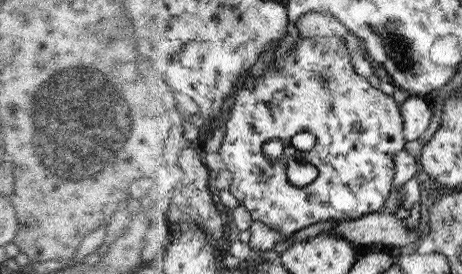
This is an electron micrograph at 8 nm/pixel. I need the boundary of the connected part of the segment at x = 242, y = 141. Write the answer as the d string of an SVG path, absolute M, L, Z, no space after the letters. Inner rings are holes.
M294 33L279 52L286 52L288 59L284 63L273 63L274 68L267 67L265 75L252 77L245 82L244 87L237 93L236 103L231 111L231 116L227 121L227 134L224 140L223 146L219 151L222 161L224 161L226 167L233 174L233 183L230 187L230 191L240 201L240 205L247 207L252 213L255 221L261 221L271 225L274 229L284 233L289 240L292 235L296 235L298 231L310 227L310 225L316 225L320 221L331 220L353 220L364 217L371 213L378 213L385 209L386 204L389 203L390 196L393 195L394 180L396 180L397 173L397 155L402 151L402 148L406 145L404 134L404 121L402 117L401 106L398 105L398 101L394 97L386 94L380 87L376 87L372 84L371 79L362 78L362 75L356 73L356 67L352 63L352 53L346 45L346 39L340 37L340 35L332 35L331 37L318 37L318 38L304 38L304 35ZM310 132L315 133L318 138L318 143L312 151L299 151L294 145L294 138L299 133ZM272 139L283 139L286 142L286 153L284 157L281 157L278 161L270 161L265 154L265 145L272 141ZM292 159L302 159L302 161L310 161L312 165L316 165L320 172L320 176L314 183L298 187L290 182L288 174L288 161Z

